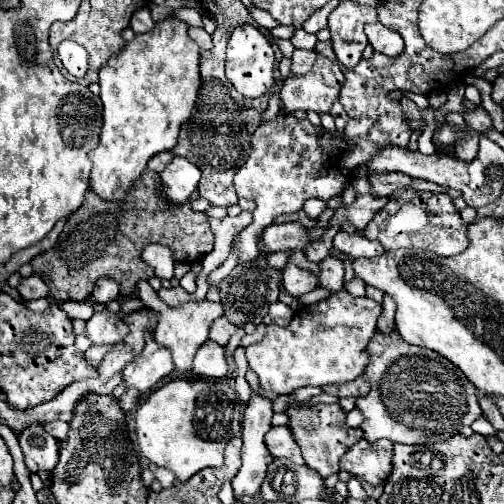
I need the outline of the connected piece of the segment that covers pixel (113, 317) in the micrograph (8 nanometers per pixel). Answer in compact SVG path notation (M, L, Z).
M97 312L93 318L87 320L85 332L93 340L93 344L117 344L123 342L123 338L129 334L129 328L119 314Z

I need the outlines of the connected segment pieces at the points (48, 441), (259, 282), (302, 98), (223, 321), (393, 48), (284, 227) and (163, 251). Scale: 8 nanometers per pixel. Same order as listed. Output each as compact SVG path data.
M33 424L19 434L19 444L25 454L25 466L31 474L51 472L59 460L57 440L47 434L41 424Z
M259 252L257 260L249 260L249 264L237 264L225 280L221 280L221 304L225 306L225 316L235 326L245 326L255 318L263 318L269 310L269 304L277 302L281 284L281 272L273 272L269 264L265 264L265 254Z
M317 56L313 70L305 76L289 76L281 88L281 102L285 110L315 110L329 112L339 98L345 76L337 62Z
M217 318L213 324L211 324L211 330L209 330L209 338L215 340L217 344L225 346L231 338L231 334L235 332L235 326L227 320L227 318Z
M381 22L367 24L365 34L369 38L369 44L375 48L375 52L381 52L385 56L399 56L403 52L403 38L399 32L385 28Z
M299 222L271 224L263 232L263 242L269 252L279 252L285 248L301 248L305 244L305 226Z
M149 244L145 246L141 260L153 268L155 276L161 280L171 280L173 278L173 268L175 268L175 258L173 252L167 246L161 244Z

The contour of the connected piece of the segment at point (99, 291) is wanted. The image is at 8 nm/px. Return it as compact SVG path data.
M101 278L101 280L97 280L97 284L95 284L95 290L93 290L93 298L95 298L95 302L99 302L99 304L105 304L105 302L109 302L109 300L117 300L121 294L119 294L119 284L117 284L117 280L107 280L107 278Z

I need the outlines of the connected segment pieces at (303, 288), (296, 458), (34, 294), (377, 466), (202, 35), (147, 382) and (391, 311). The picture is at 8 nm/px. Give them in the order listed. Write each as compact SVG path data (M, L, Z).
M291 264L283 272L283 286L291 296L303 296L303 294L315 290L319 286L319 280L309 270L301 270Z
M275 426L265 434L265 446L269 448L269 452L275 458L287 458L293 460L295 464L305 464L301 450L297 448L297 444L293 442L293 436L289 432L287 426Z
M29 276L29 278L21 278L19 286L17 286L17 292L21 294L21 298L25 300L35 300L35 298L47 298L49 292L47 292L47 284L37 276Z
M359 440L345 452L345 456L339 462L339 470L349 472L351 476L357 476L361 480L367 480L367 484L383 486L389 478L389 472L393 472L393 442L389 440L377 440L367 442Z
M189 28L189 36L199 44L201 50L213 48L213 40L211 40L211 36L203 28Z
M145 332L145 348L131 360L131 364L125 366L123 382L127 384L127 388L135 386L139 392L147 392L171 370L173 370L171 352L167 348L161 348L153 340L153 332Z
M385 294L385 296L383 296L383 312L381 312L381 316L379 316L377 328L379 328L381 332L391 332L393 324L395 324L395 300L393 300L389 294Z

